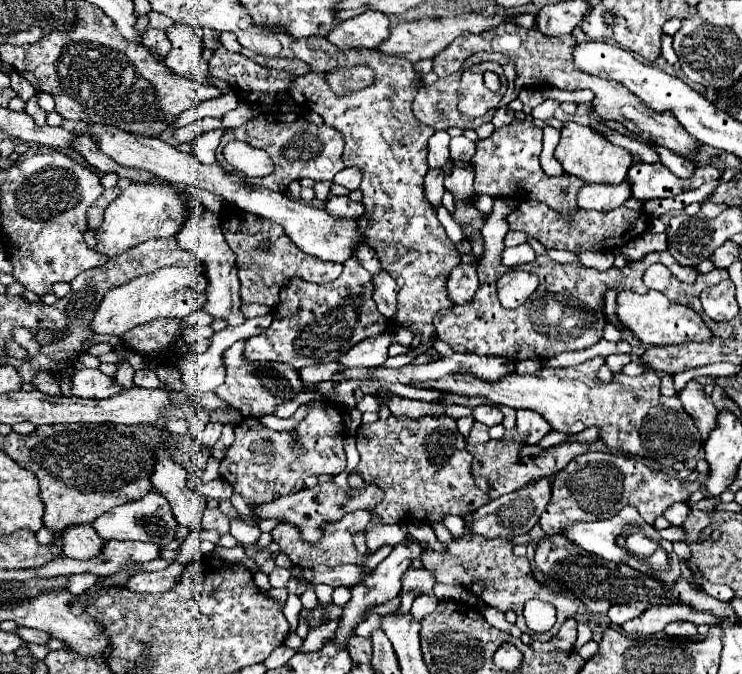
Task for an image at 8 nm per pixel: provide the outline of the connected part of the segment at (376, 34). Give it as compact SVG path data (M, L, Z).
M367 11L353 19L341 21L329 41L339 49L375 49L389 37L389 19L379 11Z

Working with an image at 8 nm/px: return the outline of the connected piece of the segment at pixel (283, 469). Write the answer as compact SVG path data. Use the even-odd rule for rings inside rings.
M311 401L307 417L299 423L297 435L265 429L257 419L243 419L243 423L235 427L235 441L219 465L219 475L247 505L261 505L297 493L305 487L309 475L337 475L345 471L343 417L343 407L327 401ZM297 443L301 443L301 447L297 447Z

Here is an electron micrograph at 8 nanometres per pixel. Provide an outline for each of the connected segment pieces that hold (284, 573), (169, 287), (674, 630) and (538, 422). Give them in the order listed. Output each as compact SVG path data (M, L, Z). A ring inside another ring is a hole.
M277 567L277 569L269 575L271 587L285 587L289 579L291 579L291 573L289 573L287 569L281 569L281 567Z
M163 267L149 275L141 275L117 289L111 289L105 293L101 305L97 307L97 313L91 321L91 331L101 335L117 335L121 337L125 331L143 325L151 319L159 317L187 317L195 309L203 307L207 297L207 277L203 273L197 273L193 267Z
M669 623L667 627L665 627L665 633L667 635L683 635L683 637L693 637L693 635L697 635L697 625L693 625L693 623Z
M517 411L517 433L521 435L523 443L527 445L537 445L547 433L549 433L549 423L539 417L539 413L533 411Z

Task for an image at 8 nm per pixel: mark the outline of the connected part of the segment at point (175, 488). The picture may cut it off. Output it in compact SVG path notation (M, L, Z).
M157 449L155 457L157 463L151 477L153 489L161 491L161 495L171 503L173 515L179 525L191 529L191 533L201 535L207 499L185 485L183 467L177 465L169 457L169 453L165 453L165 449Z

